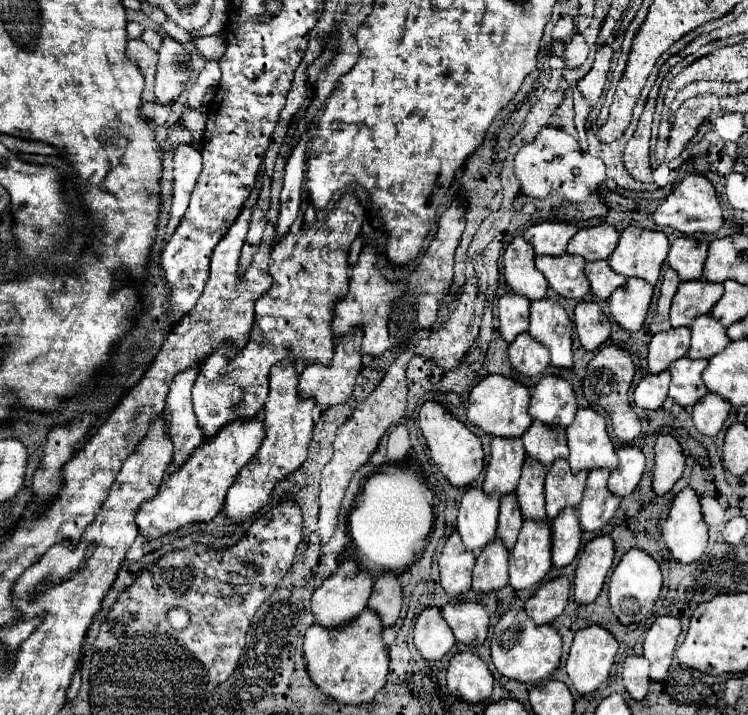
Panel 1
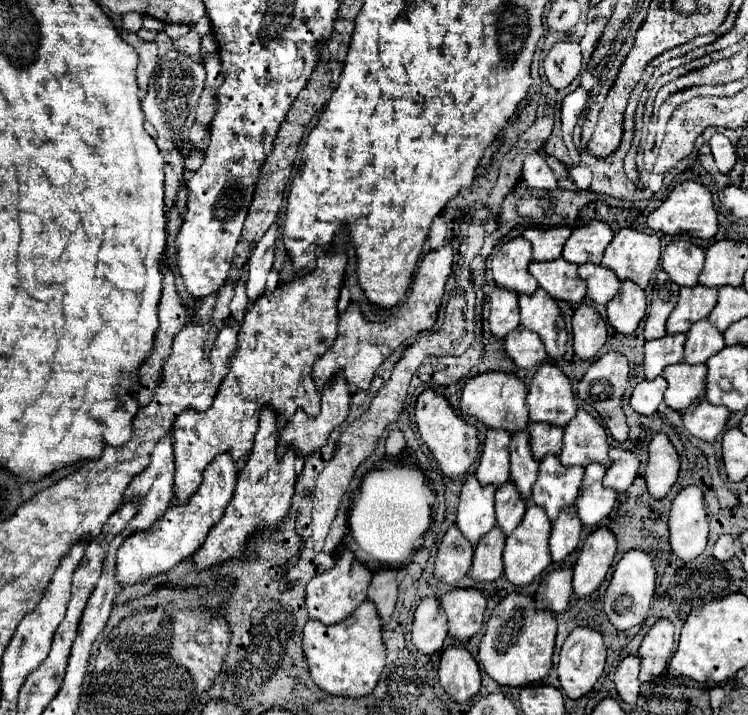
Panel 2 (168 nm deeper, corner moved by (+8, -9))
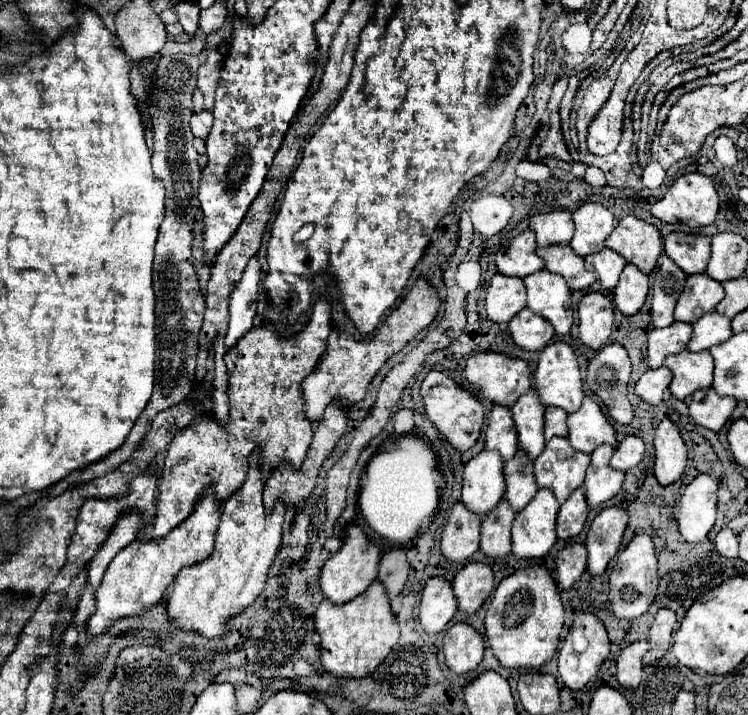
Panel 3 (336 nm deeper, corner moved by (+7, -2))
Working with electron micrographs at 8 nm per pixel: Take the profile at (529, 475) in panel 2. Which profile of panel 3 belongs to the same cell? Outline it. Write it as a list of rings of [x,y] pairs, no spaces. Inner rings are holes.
[[[535,389],[527,391],[519,401],[511,407],[513,421],[519,435],[519,449],[523,449],[529,459],[535,461],[537,455],[541,455],[545,447],[543,439],[543,405],[535,393]]]

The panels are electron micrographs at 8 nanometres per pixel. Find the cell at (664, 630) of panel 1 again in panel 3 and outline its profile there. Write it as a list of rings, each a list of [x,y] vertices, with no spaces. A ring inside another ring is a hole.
[[[659,609],[657,617],[655,617],[655,623],[649,631],[649,651],[647,651],[647,661],[657,661],[661,659],[667,649],[671,647],[671,639],[673,639],[673,633],[677,629],[677,617],[675,617],[675,611],[671,609]]]

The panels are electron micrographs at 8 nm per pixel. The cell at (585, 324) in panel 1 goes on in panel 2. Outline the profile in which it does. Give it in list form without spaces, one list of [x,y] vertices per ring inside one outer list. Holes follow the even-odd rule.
[[[578,306],[572,316],[574,352],[582,360],[590,360],[606,342],[606,322],[592,306]]]

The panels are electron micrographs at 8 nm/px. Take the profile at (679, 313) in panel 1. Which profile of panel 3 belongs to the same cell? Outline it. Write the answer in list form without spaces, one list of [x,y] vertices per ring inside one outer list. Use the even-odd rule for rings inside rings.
[[[707,273],[689,275],[685,289],[675,307],[675,321],[695,323],[701,315],[715,311],[717,303],[723,297],[725,297],[723,285],[719,281],[707,277]]]

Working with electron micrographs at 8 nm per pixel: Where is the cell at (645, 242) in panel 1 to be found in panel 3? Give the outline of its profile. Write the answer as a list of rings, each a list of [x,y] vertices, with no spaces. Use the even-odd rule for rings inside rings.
[[[627,215],[619,221],[613,233],[605,239],[605,245],[627,259],[627,263],[637,265],[643,273],[651,273],[661,251],[663,241],[655,225]]]

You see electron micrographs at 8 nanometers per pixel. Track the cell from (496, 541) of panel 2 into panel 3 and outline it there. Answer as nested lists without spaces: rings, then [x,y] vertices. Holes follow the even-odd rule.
[[[501,499],[481,523],[481,551],[487,557],[505,557],[511,553],[511,523],[515,519],[515,511],[511,505]]]

